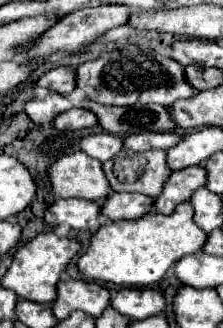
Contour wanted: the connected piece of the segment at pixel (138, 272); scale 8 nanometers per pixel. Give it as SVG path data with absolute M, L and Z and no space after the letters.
M183 202L169 216L149 212L149 216L141 216L141 220L115 220L103 224L101 230L91 236L87 250L79 256L77 270L93 282L123 286L149 286L159 282L181 256L195 254L205 244L207 234L195 226L191 216L191 204Z

